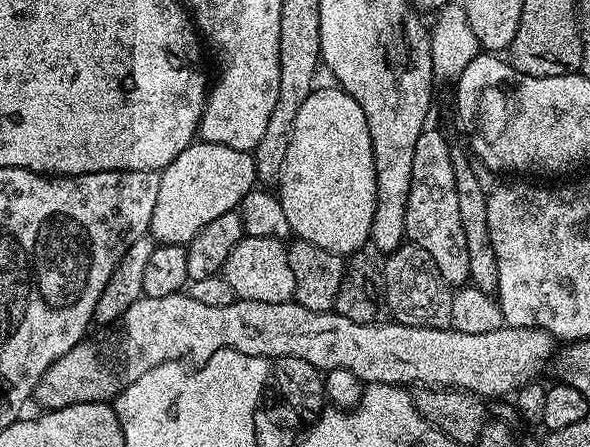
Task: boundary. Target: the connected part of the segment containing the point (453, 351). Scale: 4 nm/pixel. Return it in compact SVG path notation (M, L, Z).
M178 293L171 297L151 297L146 299L142 297L139 301L135 301L135 305L131 305L131 309L127 309L127 313L123 313L123 317L118 319L115 326L106 335L101 335L98 339L86 337L73 346L67 353L63 353L63 357L59 357L50 365L43 377L39 381L37 388L33 390L33 399L35 403L41 406L45 411L57 411L60 407L70 407L76 403L103 403L106 401L116 400L117 394L120 391L125 391L127 385L131 385L131 381L139 381L139 377L143 377L143 373L147 373L147 369L155 369L155 365L163 365L170 361L186 361L190 359L190 364L200 365L206 363L211 356L219 353L223 349L230 347L239 353L247 353L255 357L263 357L266 361L272 361L279 357L287 357L294 355L295 357L303 357L303 361L311 361L311 365L315 365L323 373L334 371L336 367L339 369L347 369L351 373L355 373L355 377L360 379L362 384L368 385L370 383L396 383L398 385L420 385L422 387L458 387L461 391L469 391L472 395L479 395L486 400L496 400L498 397L509 397L516 393L519 388L524 387L527 383L532 383L538 378L537 375L545 366L550 366L551 360L555 355L555 340L551 333L547 333L538 327L500 327L491 333L459 333L448 327L443 329L431 329L430 327L412 327L411 325L403 325L396 321L386 321L384 323L356 323L347 317L337 314L336 310L332 311L312 311L303 305L299 305L295 301L287 303L272 303L271 301L247 301L246 299L236 299L231 305L223 305L223 309L211 307L211 305L203 305L199 301L195 301L195 297L191 297L188 293Z

